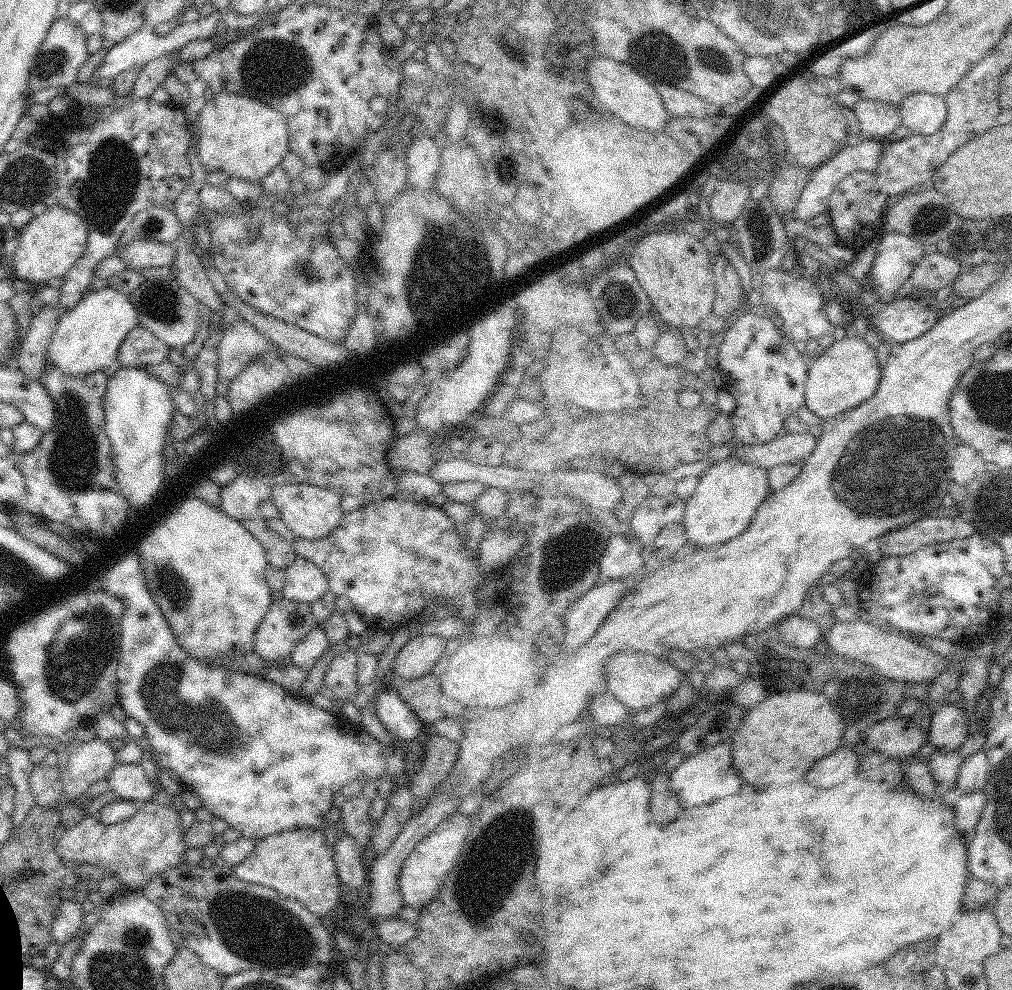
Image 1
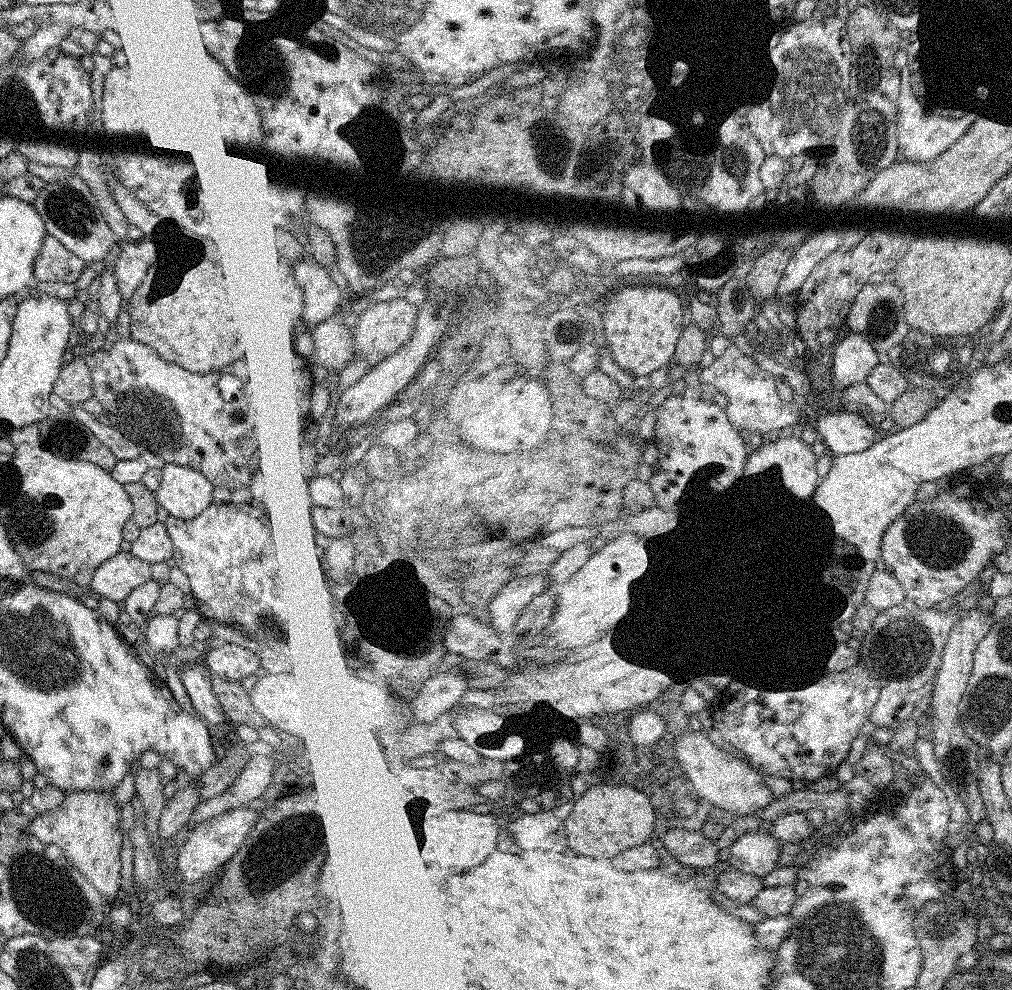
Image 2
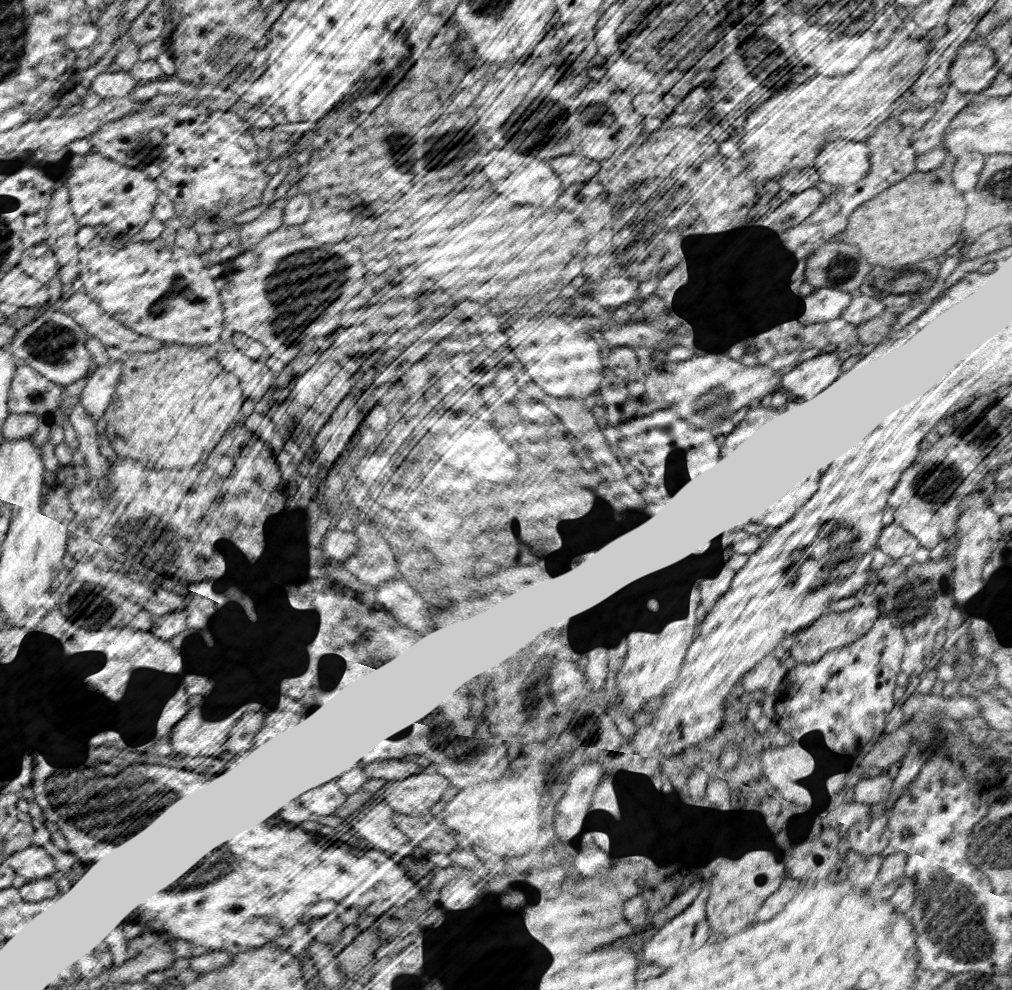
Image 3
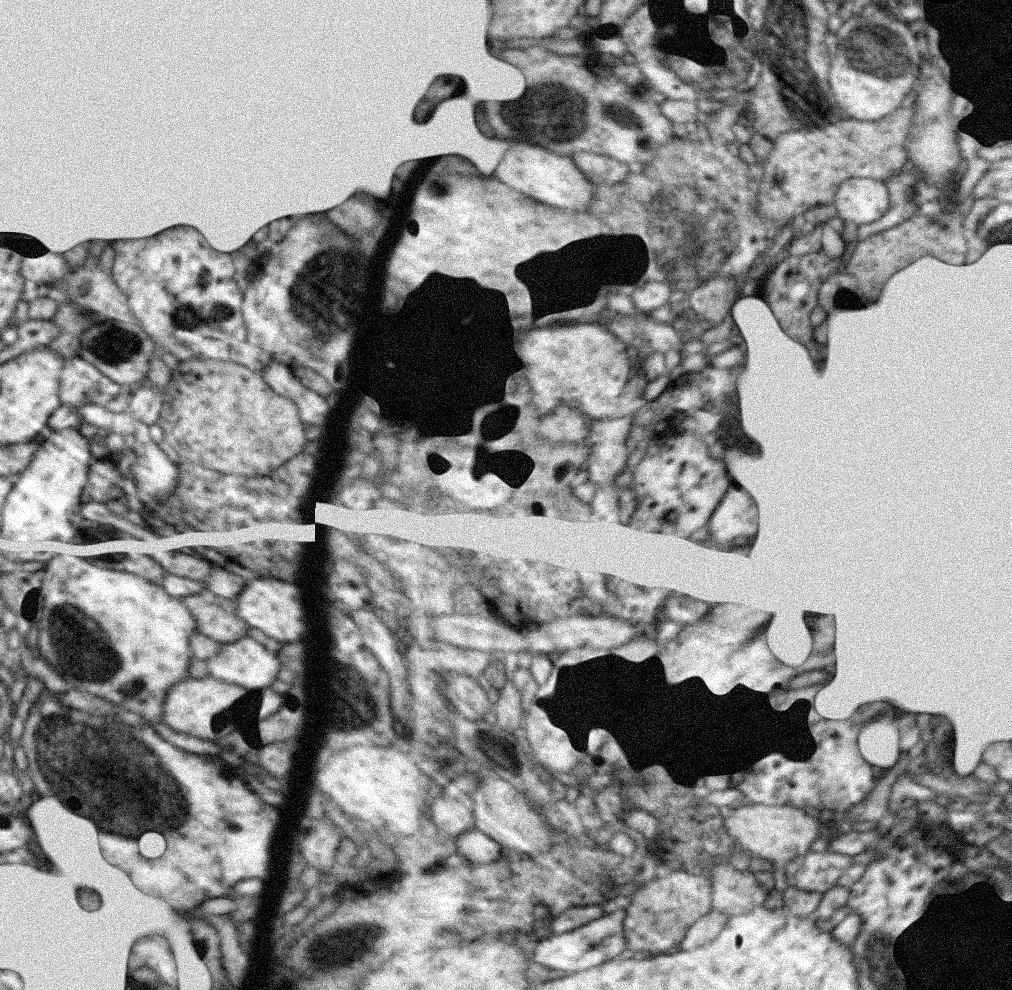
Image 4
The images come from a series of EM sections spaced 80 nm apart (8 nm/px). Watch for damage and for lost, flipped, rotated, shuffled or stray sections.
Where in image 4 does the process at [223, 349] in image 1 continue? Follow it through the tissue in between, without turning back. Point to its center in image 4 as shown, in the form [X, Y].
[145, 403]

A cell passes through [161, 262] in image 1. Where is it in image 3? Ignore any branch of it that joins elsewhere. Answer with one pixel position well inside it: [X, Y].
[15, 289]

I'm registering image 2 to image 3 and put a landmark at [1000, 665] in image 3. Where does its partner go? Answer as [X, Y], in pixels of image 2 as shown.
[972, 749]

